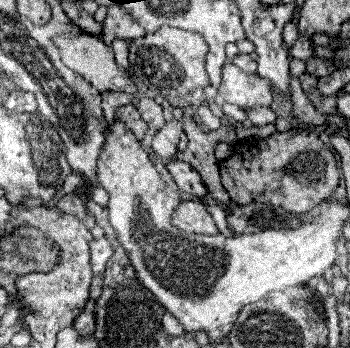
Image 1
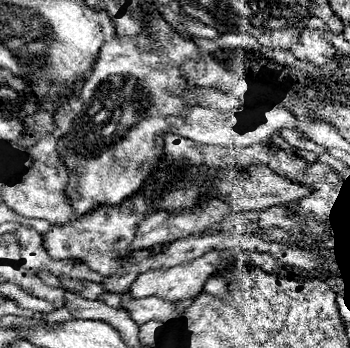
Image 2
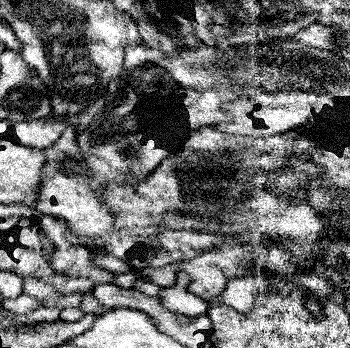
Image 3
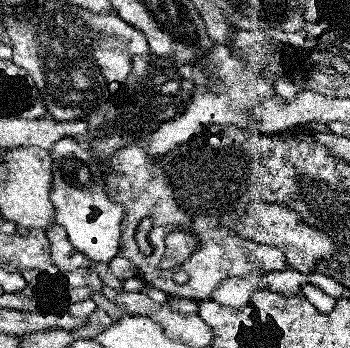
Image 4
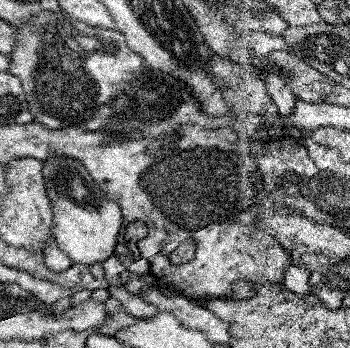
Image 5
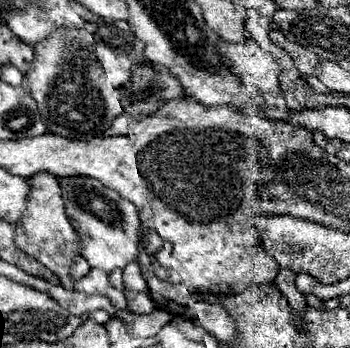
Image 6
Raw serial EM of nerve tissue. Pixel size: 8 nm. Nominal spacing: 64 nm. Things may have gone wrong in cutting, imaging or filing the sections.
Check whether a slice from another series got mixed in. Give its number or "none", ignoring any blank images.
1

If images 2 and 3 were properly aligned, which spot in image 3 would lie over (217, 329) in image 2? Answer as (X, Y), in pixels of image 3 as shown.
(236, 337)

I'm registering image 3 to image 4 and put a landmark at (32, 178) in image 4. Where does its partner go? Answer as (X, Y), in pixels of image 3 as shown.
(28, 177)

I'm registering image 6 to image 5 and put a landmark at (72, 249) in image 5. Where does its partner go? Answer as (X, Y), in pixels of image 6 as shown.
(88, 258)

